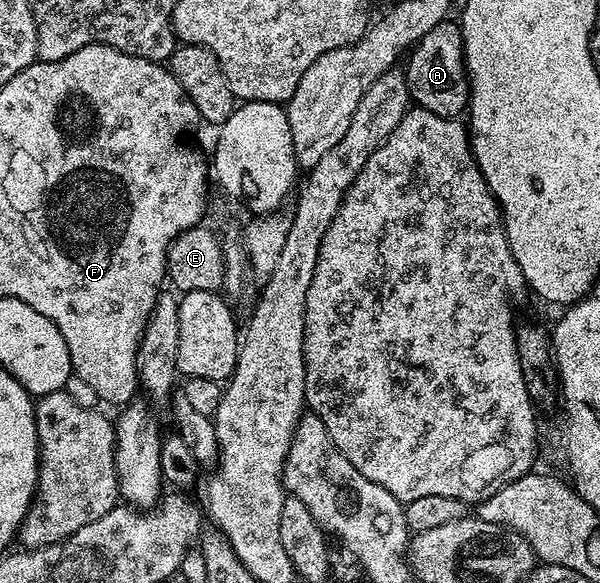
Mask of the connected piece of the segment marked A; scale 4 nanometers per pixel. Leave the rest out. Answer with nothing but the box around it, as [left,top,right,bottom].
[406,20,471,118]

